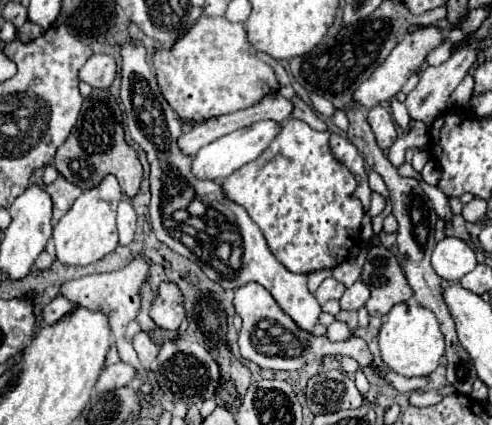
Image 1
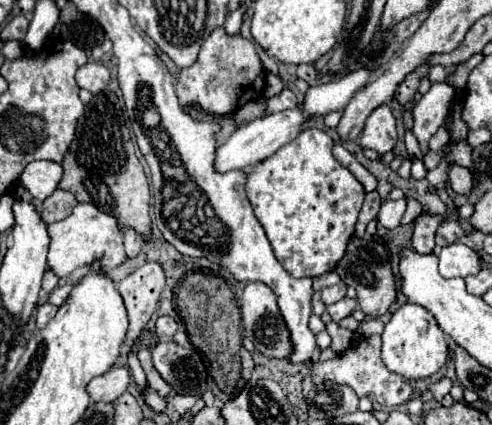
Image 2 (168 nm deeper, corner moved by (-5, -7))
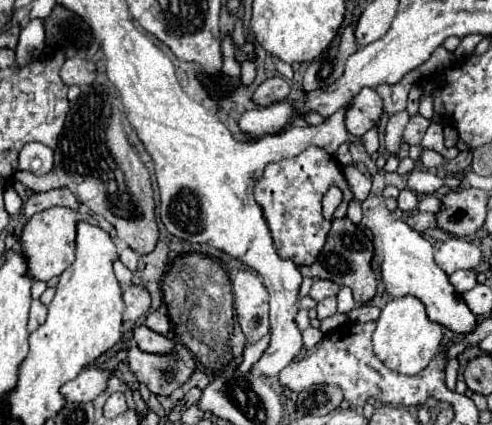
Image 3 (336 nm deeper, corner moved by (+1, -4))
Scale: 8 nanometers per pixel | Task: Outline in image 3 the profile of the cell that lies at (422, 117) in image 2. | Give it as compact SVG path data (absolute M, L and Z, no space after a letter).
M420 114L412 116L406 130L404 130L404 140L408 144L420 144L420 140L422 140L428 126L430 126L430 120L426 120L424 116L420 116Z

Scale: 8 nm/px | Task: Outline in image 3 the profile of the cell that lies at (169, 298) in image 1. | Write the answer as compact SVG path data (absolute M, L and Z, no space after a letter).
M160 306L158 310L150 312L146 316L146 326L158 334L168 334L170 332L170 320L168 320L168 314L166 314L166 308Z

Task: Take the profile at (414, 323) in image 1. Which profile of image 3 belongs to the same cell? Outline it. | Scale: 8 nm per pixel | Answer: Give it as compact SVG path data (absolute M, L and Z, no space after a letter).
M402 296L390 300L376 322L372 336L374 354L394 372L414 376L428 366L428 362L438 356L442 344L442 326L426 316L424 304L414 296Z

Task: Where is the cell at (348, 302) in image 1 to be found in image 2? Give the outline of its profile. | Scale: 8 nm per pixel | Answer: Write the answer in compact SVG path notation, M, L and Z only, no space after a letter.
M344 297L344 299L340 299L338 303L330 305L330 307L328 307L328 313L330 313L330 315L332 315L332 319L338 323L340 319L344 319L344 317L352 315L352 313L354 313L354 309L356 309L356 299Z

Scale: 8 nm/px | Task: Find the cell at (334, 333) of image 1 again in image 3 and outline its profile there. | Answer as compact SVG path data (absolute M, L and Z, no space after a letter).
M306 328L302 330L302 342L304 342L304 348L314 348L318 344L318 340L322 340L322 332L318 328Z

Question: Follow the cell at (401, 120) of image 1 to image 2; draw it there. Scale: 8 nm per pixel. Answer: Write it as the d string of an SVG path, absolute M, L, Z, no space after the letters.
M408 129L406 131L406 137L404 137L404 141L406 141L406 149L408 149L408 155L412 157L412 159L422 159L422 151L420 151L420 145L418 145L418 141L416 141L416 137L414 137L414 133Z

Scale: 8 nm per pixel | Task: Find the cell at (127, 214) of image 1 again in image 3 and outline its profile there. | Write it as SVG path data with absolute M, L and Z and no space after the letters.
M124 248L124 250L120 250L120 260L122 260L122 264L124 264L130 272L136 272L138 254L136 254L132 248Z

